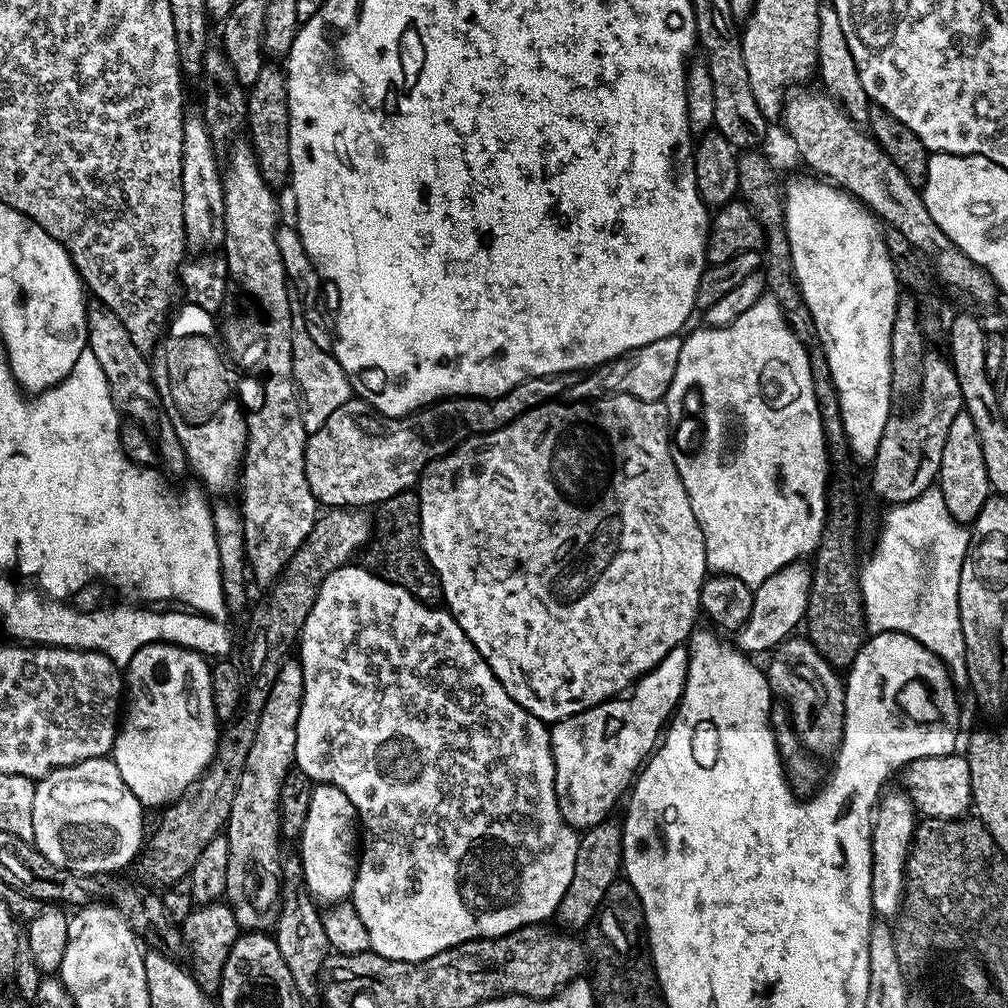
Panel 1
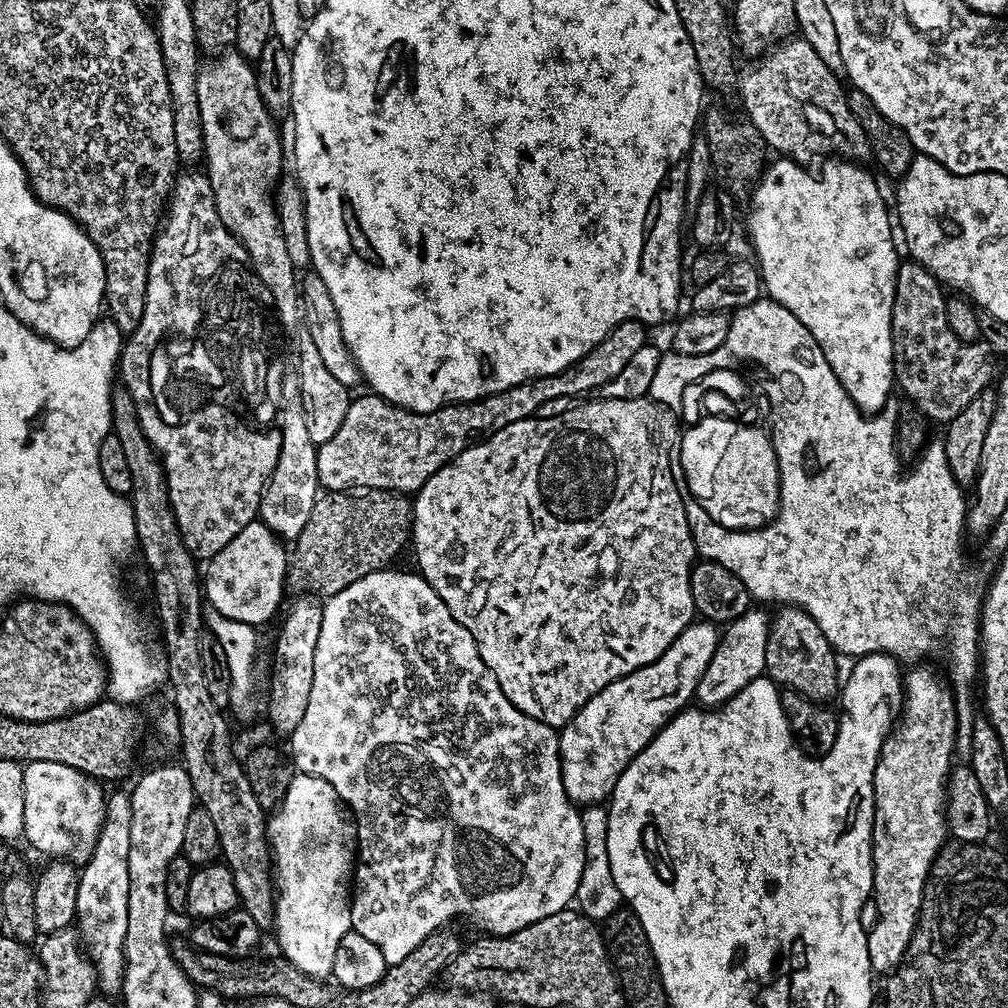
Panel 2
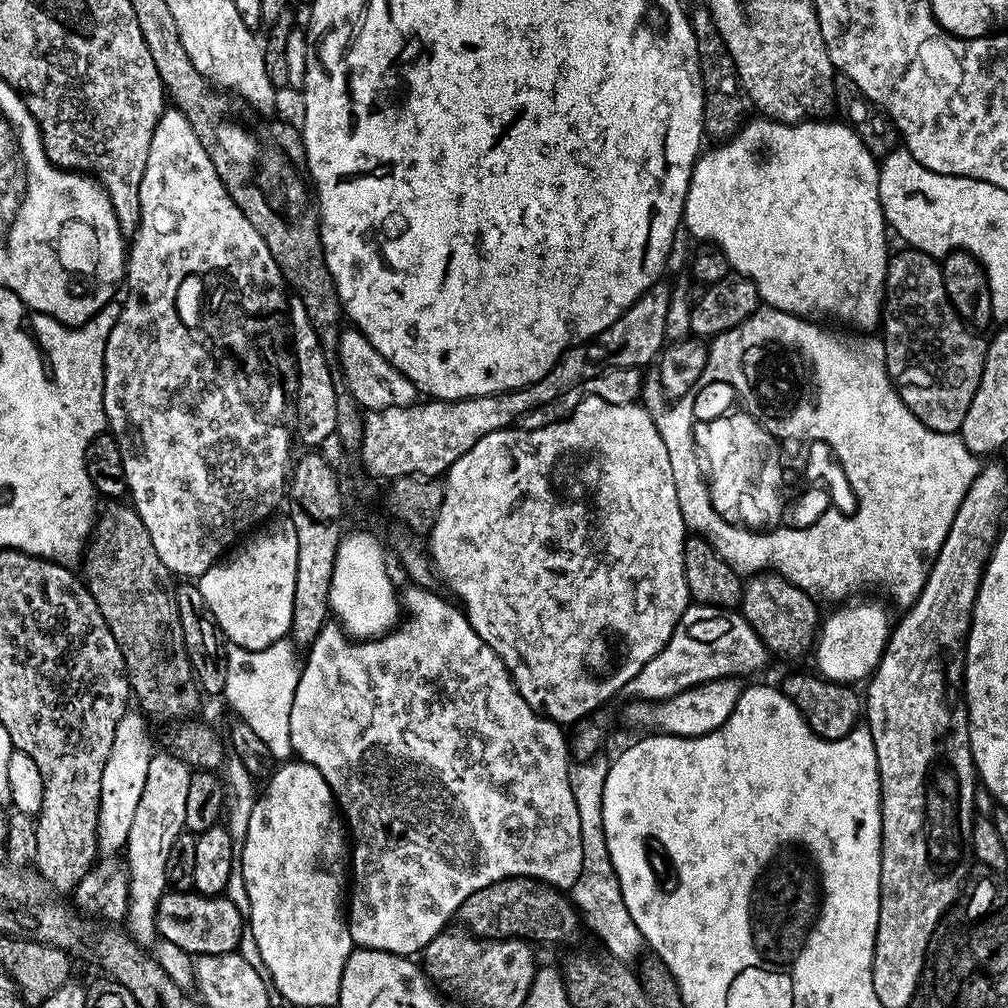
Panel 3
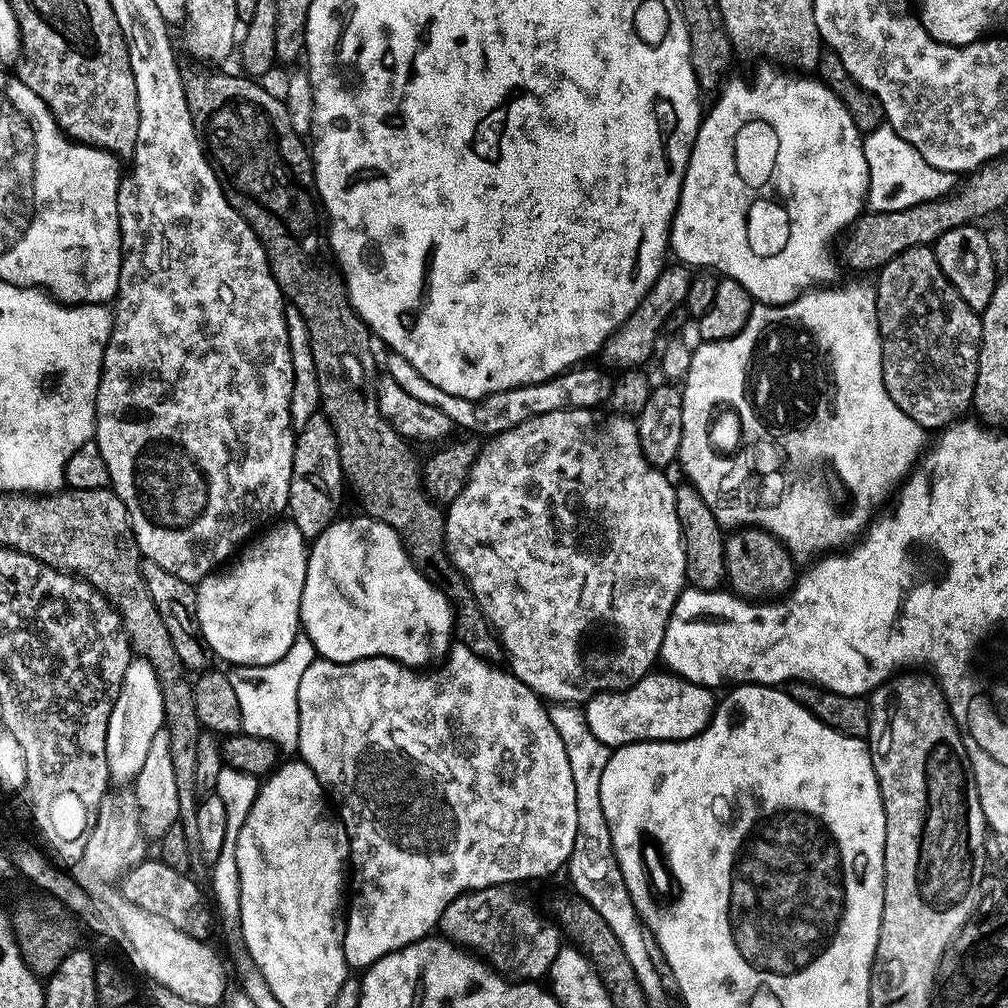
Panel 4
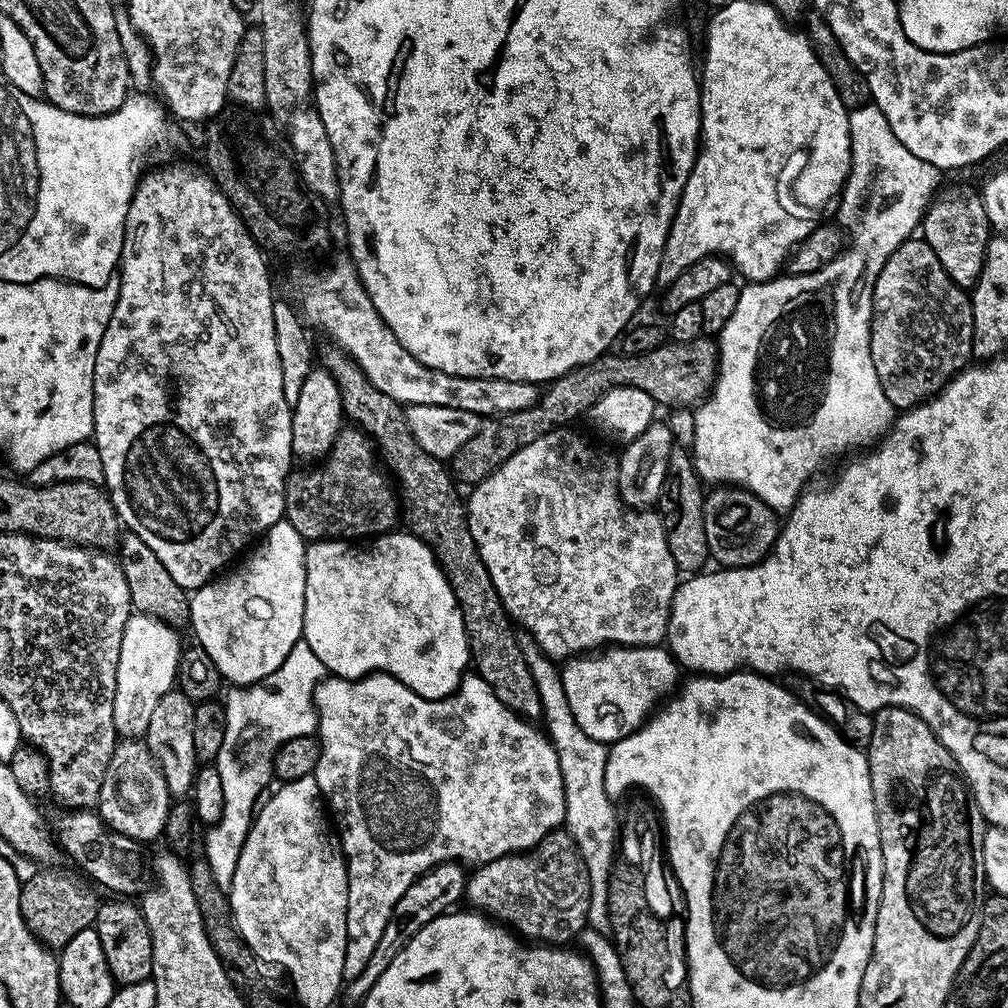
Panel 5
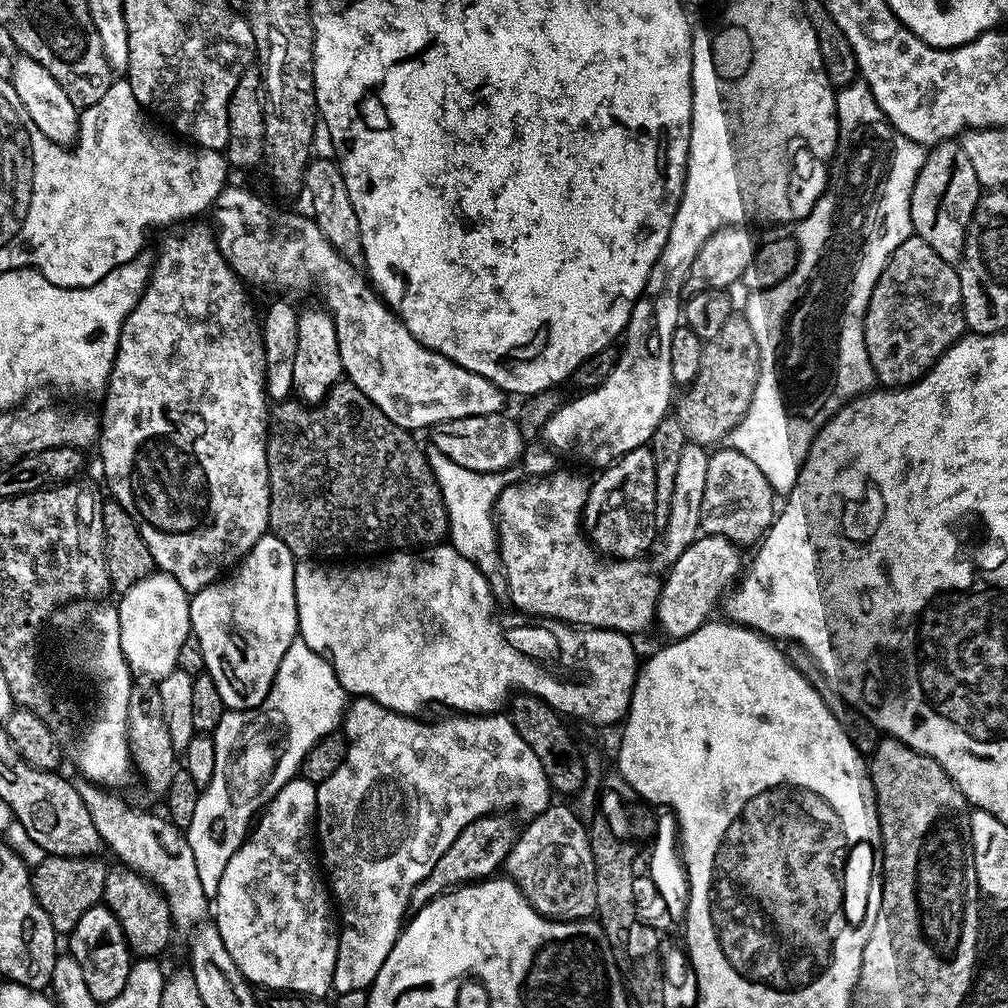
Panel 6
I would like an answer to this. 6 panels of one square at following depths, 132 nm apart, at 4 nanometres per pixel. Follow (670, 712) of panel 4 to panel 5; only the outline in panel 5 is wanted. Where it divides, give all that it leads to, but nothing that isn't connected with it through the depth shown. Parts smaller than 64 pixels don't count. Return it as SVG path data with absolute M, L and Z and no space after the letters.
M608 646L603 650L593 651L591 654L573 656L565 664L568 665L563 665L559 671L574 721L590 738L607 746L616 744L622 738L626 738L644 727L645 720L652 715L657 705L667 701L677 691L682 680L680 665L677 664L675 656L664 646L642 648Z

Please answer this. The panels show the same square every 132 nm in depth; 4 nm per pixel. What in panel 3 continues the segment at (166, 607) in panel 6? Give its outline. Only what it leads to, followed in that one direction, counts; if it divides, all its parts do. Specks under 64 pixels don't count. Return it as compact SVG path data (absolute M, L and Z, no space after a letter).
M129 710L118 722L114 730L114 746L106 758L106 766L102 770L102 790L100 791L100 809L98 810L98 826L96 827L96 847L101 853L116 854L128 842L130 825L134 822L134 810L138 810L138 801L142 798L142 790L146 787L146 770L150 770L150 762L154 755L152 740L148 737L148 723L139 711Z

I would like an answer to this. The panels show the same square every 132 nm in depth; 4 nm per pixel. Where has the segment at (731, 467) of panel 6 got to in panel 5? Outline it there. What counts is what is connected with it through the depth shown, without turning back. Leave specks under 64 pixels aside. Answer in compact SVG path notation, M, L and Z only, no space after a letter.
M716 486L705 495L706 546L708 555L725 568L749 568L765 560L776 545L782 527L778 512L746 488Z

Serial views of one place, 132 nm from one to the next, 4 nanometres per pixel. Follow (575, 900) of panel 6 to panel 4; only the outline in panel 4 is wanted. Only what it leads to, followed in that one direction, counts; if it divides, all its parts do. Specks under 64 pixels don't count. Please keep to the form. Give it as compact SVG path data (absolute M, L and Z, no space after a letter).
M497 886L462 893L446 906L446 910L442 910L438 932L443 939L471 950L505 977L520 982L536 982L547 977L554 958L558 958L562 933L555 919L540 916L530 901L512 891L516 890Z

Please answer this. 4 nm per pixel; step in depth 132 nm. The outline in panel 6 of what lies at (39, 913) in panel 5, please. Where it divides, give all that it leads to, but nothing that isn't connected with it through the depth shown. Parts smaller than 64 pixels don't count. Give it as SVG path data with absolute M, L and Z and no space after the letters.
M49 856L41 864L31 869L32 893L46 910L46 918L54 926L57 934L71 934L74 926L94 905L101 903L104 899L104 883L108 868L96 856Z

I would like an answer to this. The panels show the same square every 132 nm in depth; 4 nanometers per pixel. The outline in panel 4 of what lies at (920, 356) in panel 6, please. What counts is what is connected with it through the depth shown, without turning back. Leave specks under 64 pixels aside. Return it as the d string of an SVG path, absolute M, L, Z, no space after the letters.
M931 247L927 248L911 248L902 254L898 254L889 264L879 269L878 275L875 277L875 298L876 298L876 321L880 323L880 334L882 342L882 378L886 390L890 394L890 398L894 398L894 402L903 412L910 418L914 418L914 422L918 422L926 430L943 430L959 421L964 411L972 408L972 395L976 389L976 375L978 374L978 358L980 357L980 316L974 310L970 310L970 306L966 306L966 302L962 302L962 298L958 294L958 290L954 290L952 283L942 274L942 270L938 266L938 258L935 251Z

